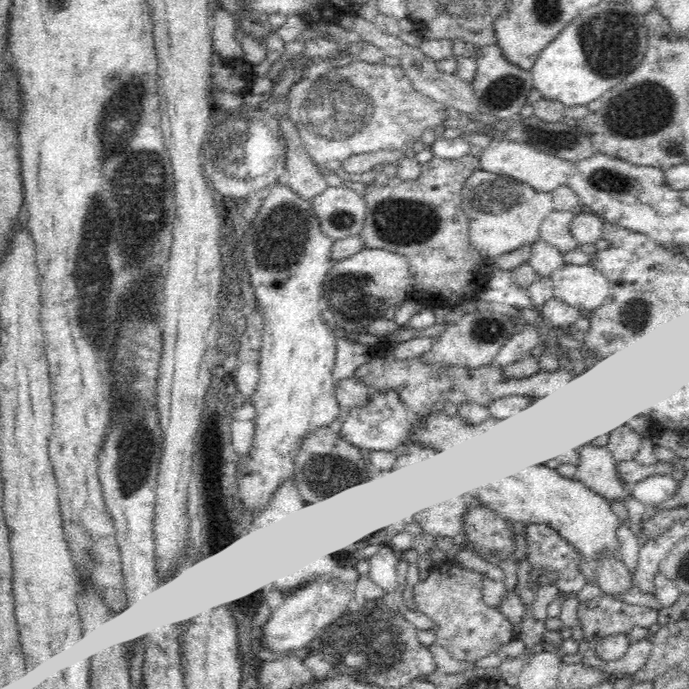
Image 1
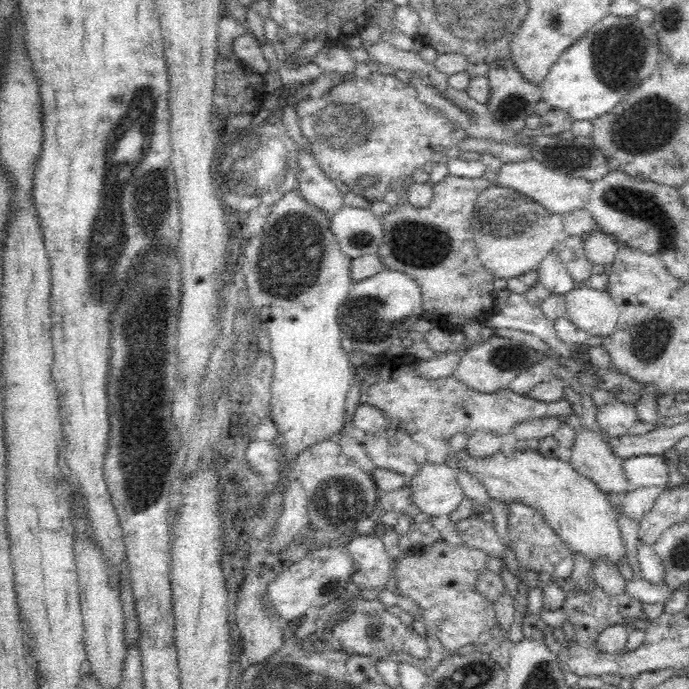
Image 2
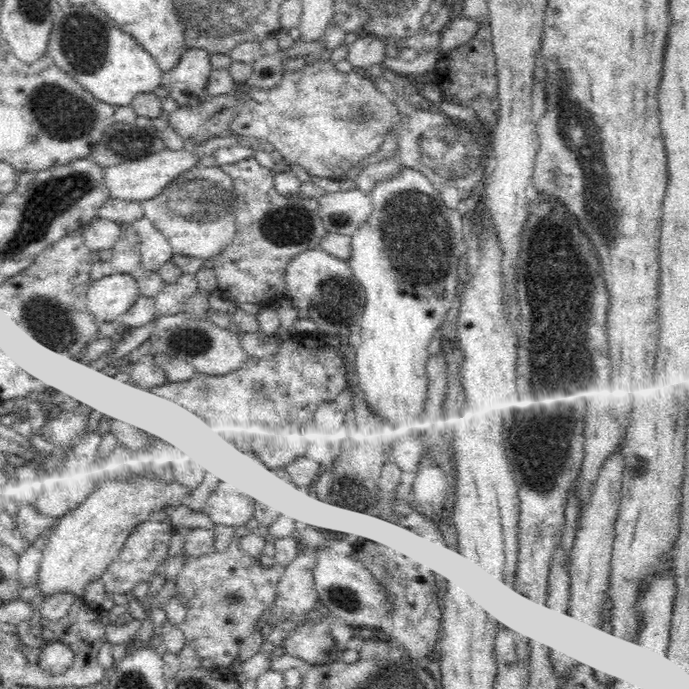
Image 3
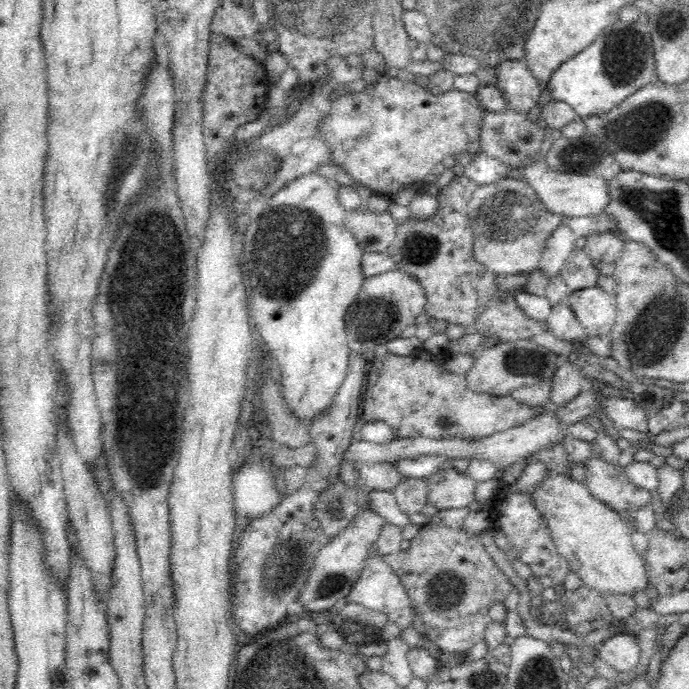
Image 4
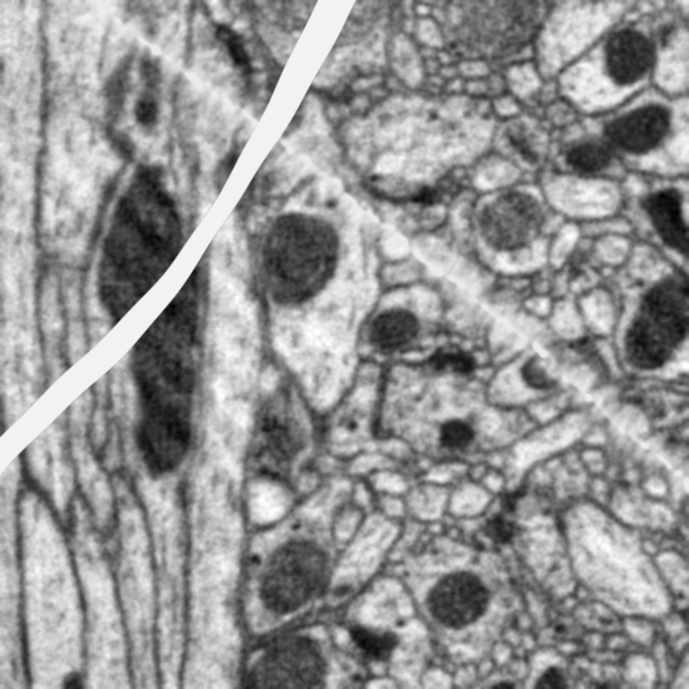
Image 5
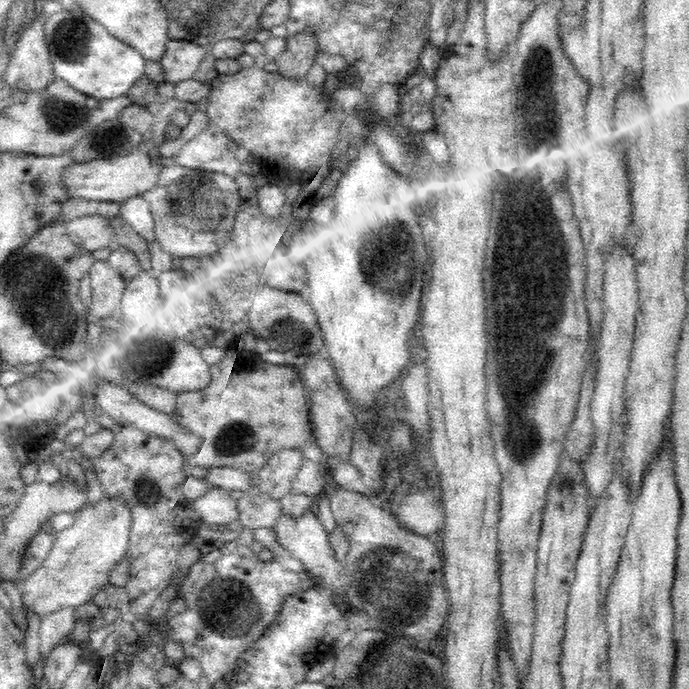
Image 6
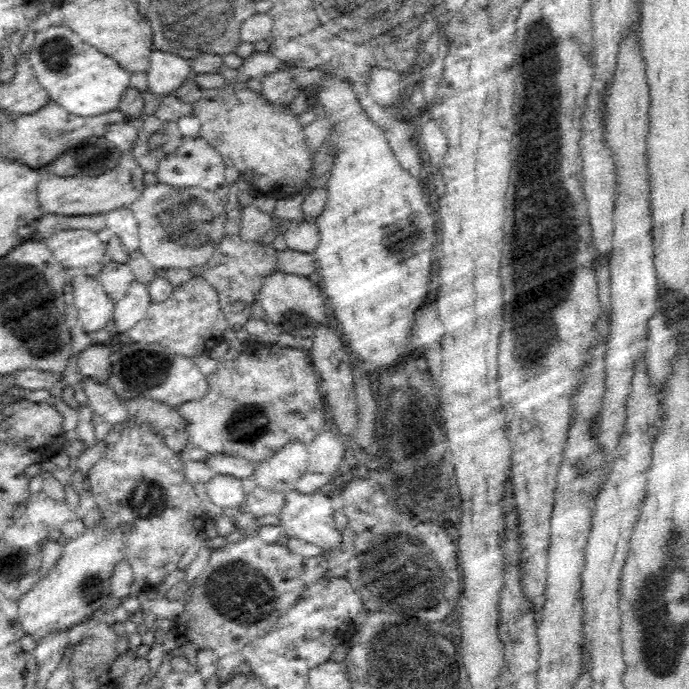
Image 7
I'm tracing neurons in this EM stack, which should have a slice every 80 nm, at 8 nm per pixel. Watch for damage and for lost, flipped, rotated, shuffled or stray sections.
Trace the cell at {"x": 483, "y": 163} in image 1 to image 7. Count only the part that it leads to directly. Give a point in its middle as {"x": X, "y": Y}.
{"x": 122, "y": 186}

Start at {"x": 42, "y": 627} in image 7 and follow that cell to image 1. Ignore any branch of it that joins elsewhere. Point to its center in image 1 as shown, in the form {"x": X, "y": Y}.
{"x": 530, "y": 494}

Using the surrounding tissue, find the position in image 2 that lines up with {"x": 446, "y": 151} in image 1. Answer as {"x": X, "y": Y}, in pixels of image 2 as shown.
{"x": 456, "y": 170}

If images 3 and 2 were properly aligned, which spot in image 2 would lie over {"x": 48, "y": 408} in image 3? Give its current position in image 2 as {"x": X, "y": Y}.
{"x": 640, "y": 396}

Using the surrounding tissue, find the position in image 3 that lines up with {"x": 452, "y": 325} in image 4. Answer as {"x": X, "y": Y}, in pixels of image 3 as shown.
{"x": 256, "y": 304}

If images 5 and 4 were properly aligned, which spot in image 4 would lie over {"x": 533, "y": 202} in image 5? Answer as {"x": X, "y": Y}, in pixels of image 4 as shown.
{"x": 528, "y": 198}

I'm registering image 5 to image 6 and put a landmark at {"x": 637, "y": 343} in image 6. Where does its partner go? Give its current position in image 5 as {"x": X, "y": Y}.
{"x": 31, "y": 322}

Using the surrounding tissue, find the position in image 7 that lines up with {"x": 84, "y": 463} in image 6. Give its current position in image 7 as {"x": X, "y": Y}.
{"x": 85, "y": 472}

